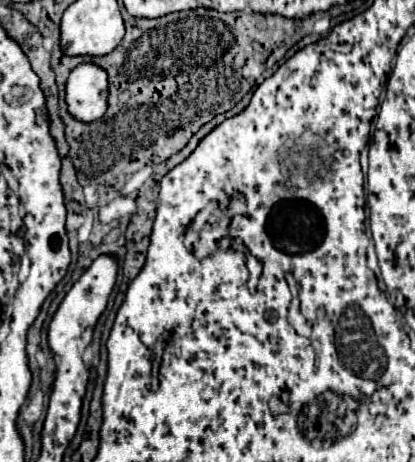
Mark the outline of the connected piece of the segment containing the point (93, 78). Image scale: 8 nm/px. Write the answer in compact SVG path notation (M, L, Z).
M92 62L76 66L68 76L66 102L68 112L82 122L94 122L102 118L108 102L106 70Z

